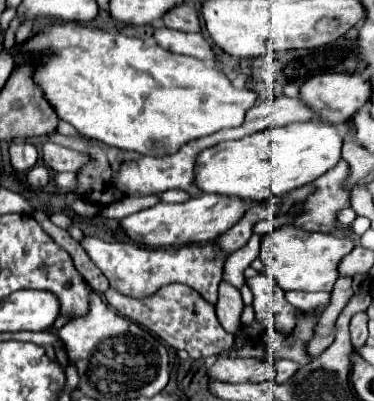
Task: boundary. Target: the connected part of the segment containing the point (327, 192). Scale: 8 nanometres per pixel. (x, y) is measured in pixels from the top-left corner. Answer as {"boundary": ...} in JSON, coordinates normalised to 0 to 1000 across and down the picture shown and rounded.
{"boundary":[[[909,401],[893,421],[845,446],[840,461],[850,466],[850,476],[818,496],[813,526],[786,546],[786,561],[818,576],[856,576],[898,591],[925,591],[893,566],[893,551],[909,521],[936,516],[936,486],[914,471],[914,456],[930,436],[930,406]]]}

